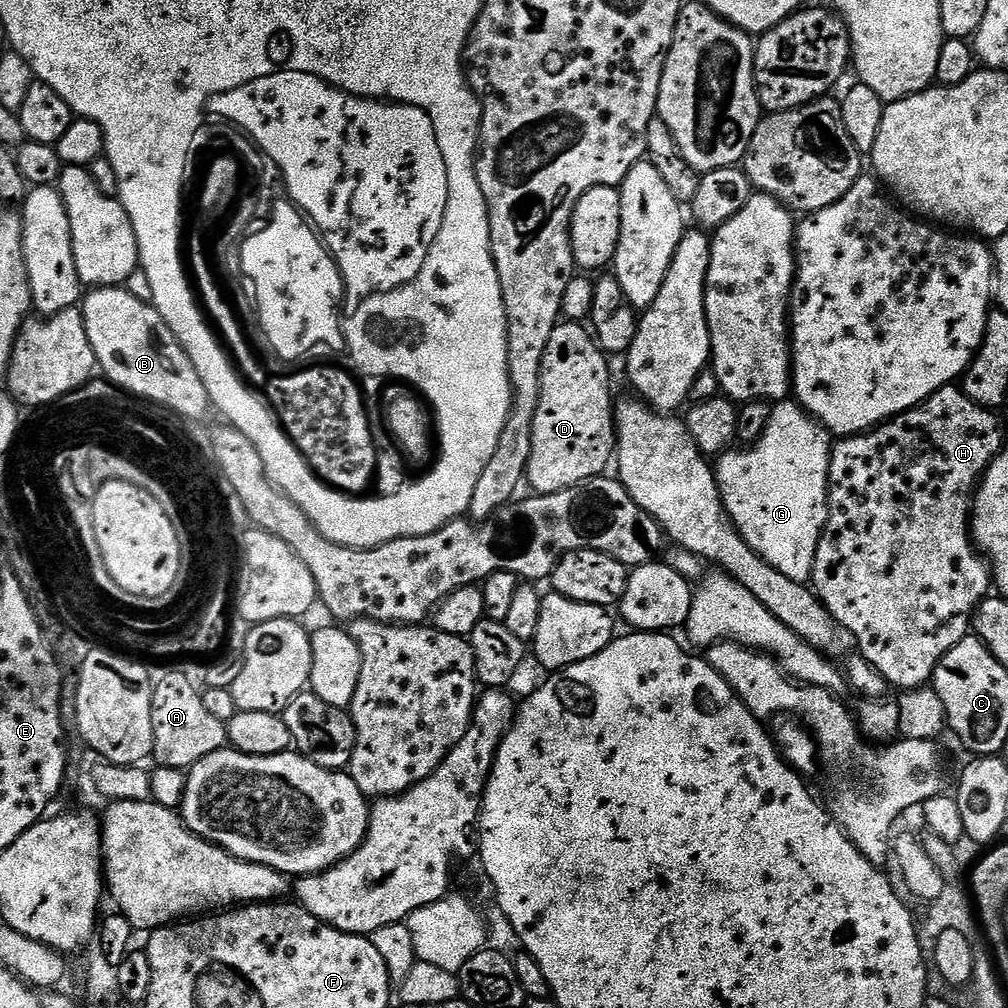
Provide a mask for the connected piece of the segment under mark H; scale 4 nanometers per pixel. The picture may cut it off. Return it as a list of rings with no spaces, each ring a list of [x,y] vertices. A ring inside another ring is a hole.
[[[949,386],[939,388],[920,407],[913,408],[911,412],[904,412],[896,419],[872,429],[871,432],[861,432],[858,436],[846,436],[833,443],[832,457],[828,467],[828,521],[824,523],[824,532],[816,547],[810,584],[840,628],[848,636],[850,634],[856,639],[857,646],[855,647],[859,654],[864,656],[866,662],[893,689],[922,688],[931,681],[940,659],[970,634],[976,609],[980,607],[980,601],[989,595],[993,587],[994,577],[990,571],[990,565],[978,551],[970,535],[970,517],[980,477],[988,469],[988,463],[1006,446],[1004,432],[1000,429],[1000,420],[996,416],[999,415],[995,411],[974,403],[964,393],[963,387]]]

